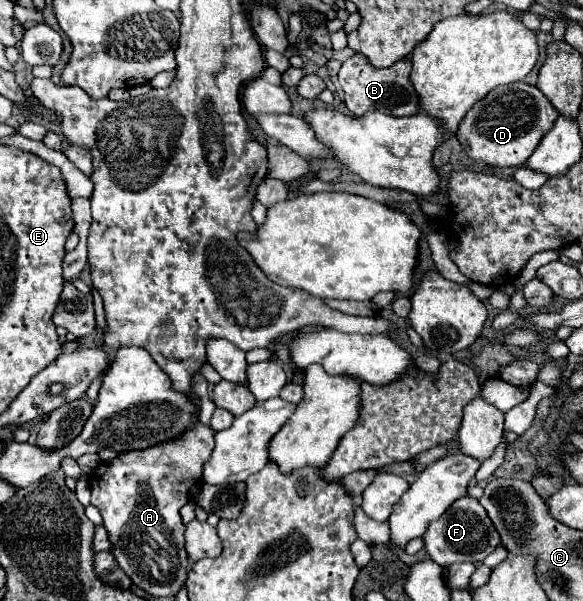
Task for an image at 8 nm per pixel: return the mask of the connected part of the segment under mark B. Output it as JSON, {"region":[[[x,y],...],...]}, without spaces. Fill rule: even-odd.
{"region":[[[354,53],[342,63],[342,69],[338,73],[338,81],[344,91],[344,103],[346,107],[360,117],[368,111],[380,111],[386,115],[414,115],[420,109],[420,97],[416,89],[410,83],[410,69],[412,61],[402,59],[386,69],[376,69],[370,65],[370,61],[362,53]]]}

